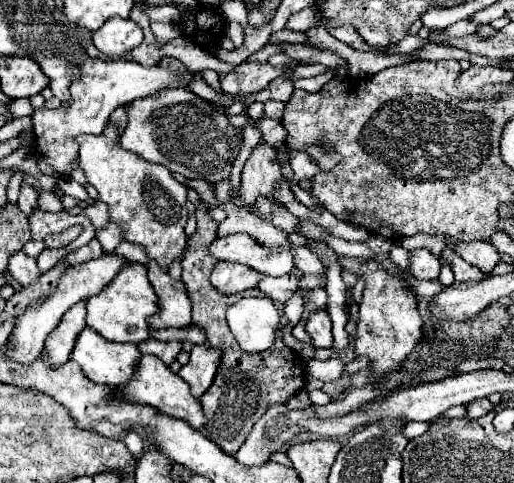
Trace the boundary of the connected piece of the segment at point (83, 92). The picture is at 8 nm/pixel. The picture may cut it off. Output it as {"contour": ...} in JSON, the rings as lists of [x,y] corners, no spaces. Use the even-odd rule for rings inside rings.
{"contour":[[[89,58],[83,68],[81,68],[81,80],[79,84],[79,94],[73,96],[73,106],[65,108],[39,108],[33,114],[33,134],[35,134],[35,144],[32,148],[37,165],[43,174],[51,178],[67,176],[75,168],[77,160],[77,144],[73,142],[75,136],[79,134],[99,134],[105,124],[109,122],[109,116],[115,108],[129,104],[137,98],[147,98],[155,96],[161,90],[167,88],[187,88],[193,82],[191,72],[179,72],[171,70],[167,66],[141,66],[139,62],[127,62],[127,60],[93,60]]]}

